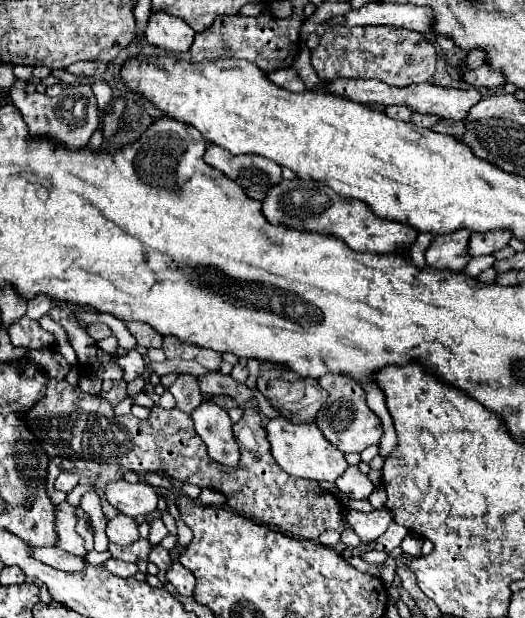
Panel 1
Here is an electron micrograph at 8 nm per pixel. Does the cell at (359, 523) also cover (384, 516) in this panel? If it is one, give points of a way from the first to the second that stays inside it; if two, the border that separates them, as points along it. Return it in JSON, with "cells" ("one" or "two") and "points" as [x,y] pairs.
{"cells":"one","points":[[375,529]]}

